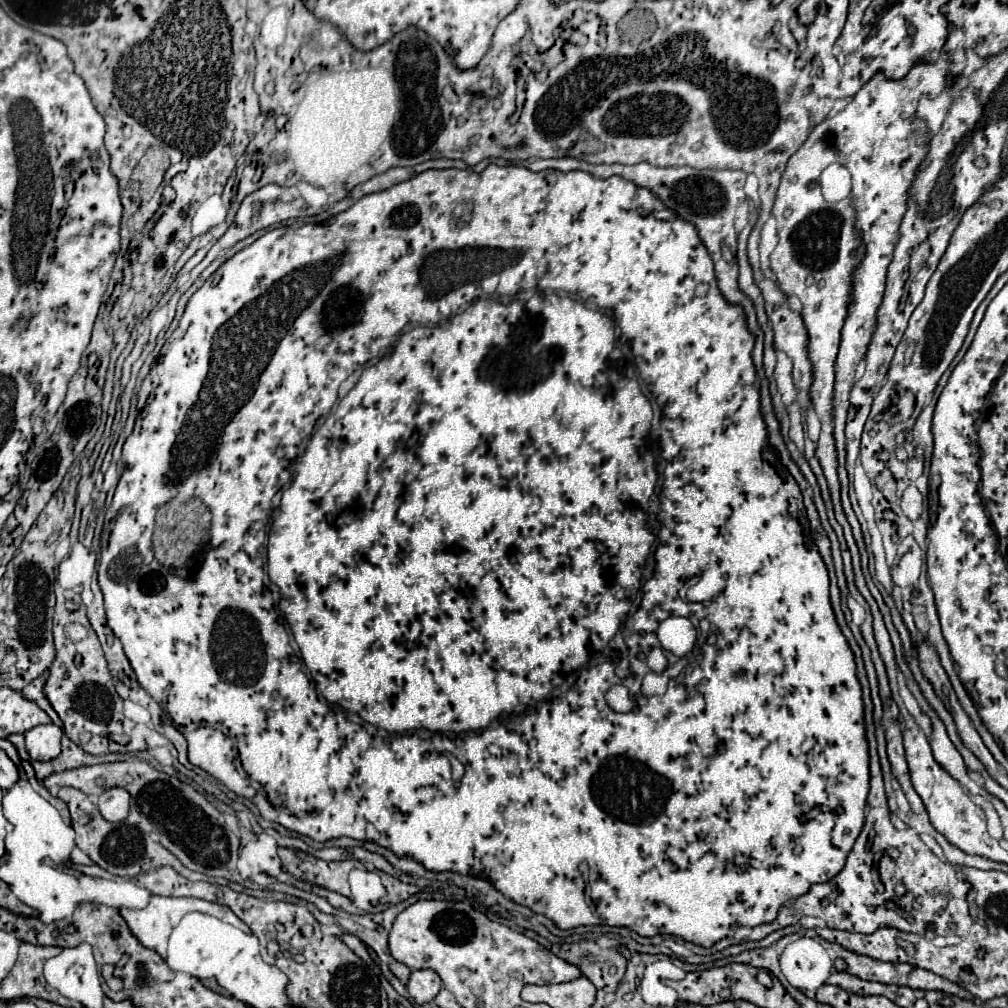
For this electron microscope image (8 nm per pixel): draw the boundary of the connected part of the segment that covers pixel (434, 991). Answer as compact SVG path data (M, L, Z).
M416 969L416 971L412 971L410 981L406 983L406 989L408 989L410 997L416 1003L432 1001L438 995L440 987L442 987L442 981L440 981L438 973L432 971L432 969Z

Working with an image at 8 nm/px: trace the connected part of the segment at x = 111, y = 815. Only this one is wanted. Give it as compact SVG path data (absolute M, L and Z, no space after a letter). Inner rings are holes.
M112 787L98 797L98 809L106 821L122 821L130 809L130 795L122 787Z

